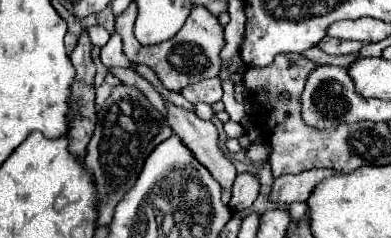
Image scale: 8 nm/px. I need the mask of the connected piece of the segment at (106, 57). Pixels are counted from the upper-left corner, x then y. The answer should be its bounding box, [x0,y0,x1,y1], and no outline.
[99,32,135,70]

